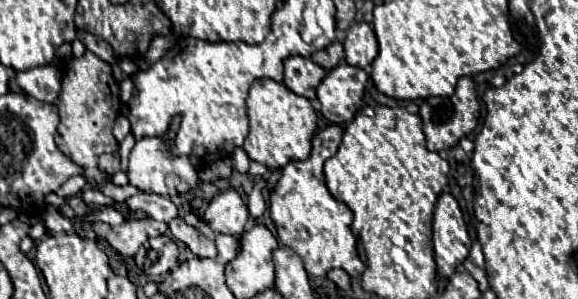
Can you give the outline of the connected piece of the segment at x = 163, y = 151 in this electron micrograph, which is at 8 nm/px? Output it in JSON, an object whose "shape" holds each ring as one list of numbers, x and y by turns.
{"shape":[[176,115,168,127,168,131,160,137,142,137,136,141,132,153,130,153,130,167,128,167,128,179,132,185,136,185,140,191,146,191,146,193,158,193,158,195,168,195,168,187,166,187,166,177,172,173,180,173,180,171,186,171,186,173,196,173,196,169,192,167,190,159,188,157,182,157,182,155,172,155,170,151,170,141,174,139,176,131,180,127,180,115]]}

